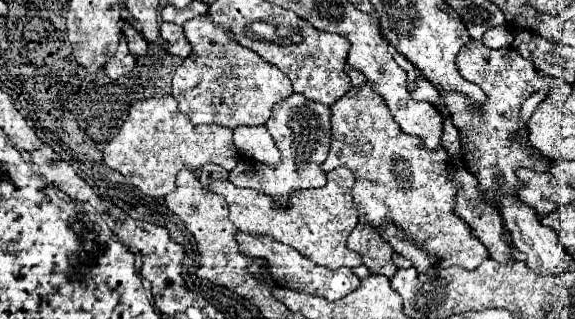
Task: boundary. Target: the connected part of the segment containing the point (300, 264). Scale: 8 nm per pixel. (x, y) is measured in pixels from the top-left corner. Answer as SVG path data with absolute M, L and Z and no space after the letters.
M238 232L238 242L240 242L240 250L242 254L248 254L248 256L258 256L258 258L266 258L266 262L272 266L272 274L278 282L278 286L284 286L284 288L290 288L290 290L298 290L298 292L306 292L306 294L312 294L312 296L322 296L326 300L340 300L344 298L346 294L350 294L352 290L356 290L360 286L360 280L358 276L350 270L350 268L342 268L342 270L330 270L330 268L322 268L314 262L310 262L306 256L302 256L298 250L290 248L290 246L284 246L276 240L270 240L270 238L264 238L264 236L252 236L252 234L244 234L244 232Z

